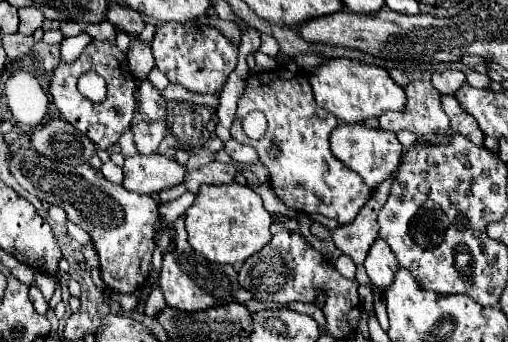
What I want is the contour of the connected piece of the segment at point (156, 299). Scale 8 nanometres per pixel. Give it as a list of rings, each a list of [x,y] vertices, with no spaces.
[[[153,289],[146,302],[145,314],[156,319],[159,312],[167,306],[161,289]]]

